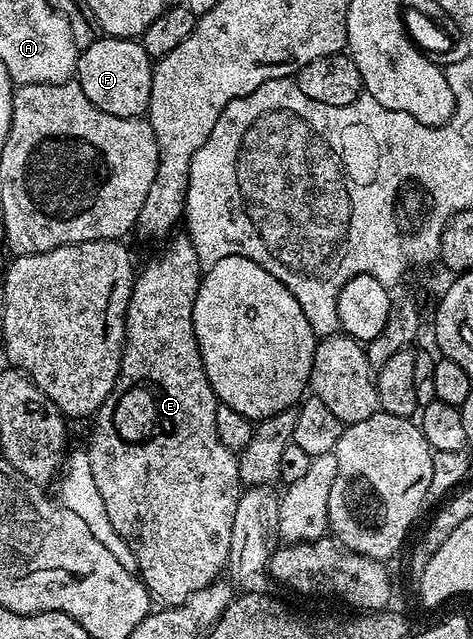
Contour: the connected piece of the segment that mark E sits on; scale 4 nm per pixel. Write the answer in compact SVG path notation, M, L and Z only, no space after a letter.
M175 233L162 244L163 247L135 276L135 285L131 289L131 300L127 306L127 342L123 345L123 360L119 366L119 376L109 393L109 397L99 406L93 416L95 432L91 435L91 444L86 444L89 465L93 469L93 481L97 484L97 493L101 493L101 501L105 501L105 513L109 513L109 521L113 521L113 529L131 547L137 564L137 574L150 591L152 600L159 599L164 608L176 607L185 602L193 593L205 589L227 567L229 557L229 541L233 533L233 513L237 513L241 484L239 482L239 461L236 452L225 449L221 445L221 437L217 437L217 409L220 402L209 385L209 377L205 377L205 365L201 361L201 353L197 345L197 337L193 329L193 305L197 301L197 289L201 278L201 264L197 257L197 249L193 249L191 238L186 233Z

